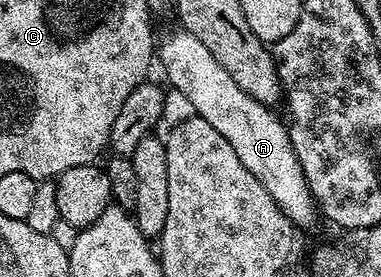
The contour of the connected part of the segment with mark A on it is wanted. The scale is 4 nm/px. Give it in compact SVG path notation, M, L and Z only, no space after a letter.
M176 31L159 44L159 64L165 67L168 87L185 96L186 102L193 107L192 111L227 138L239 162L243 162L243 166L247 166L247 170L263 182L263 190L275 198L292 224L298 229L311 227L319 220L317 204L307 186L307 178L303 178L303 166L299 166L299 158L295 158L286 121L282 117L280 120L270 105L261 104L251 98L251 94L243 94L243 90L239 90L239 85L231 79L231 74L215 62L215 57L209 53L207 46L203 46L203 42L199 42L199 38L195 38L195 34Z

